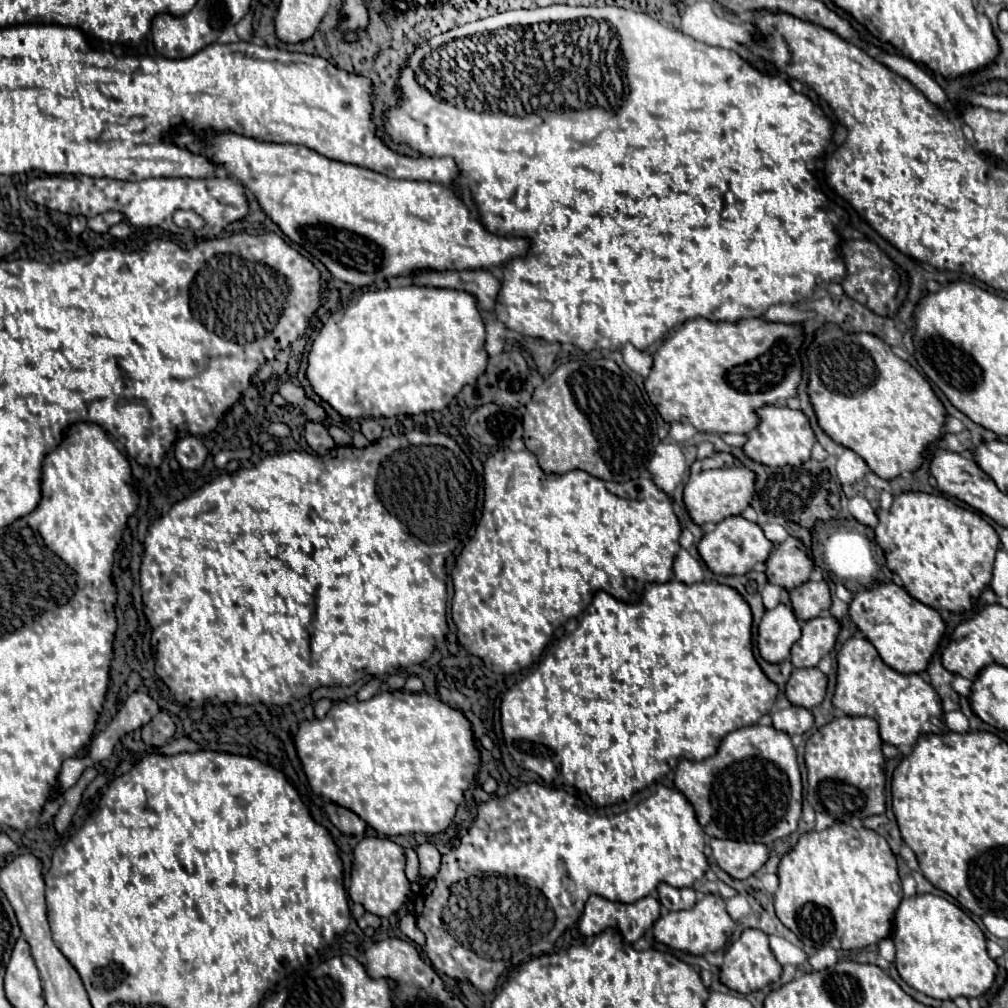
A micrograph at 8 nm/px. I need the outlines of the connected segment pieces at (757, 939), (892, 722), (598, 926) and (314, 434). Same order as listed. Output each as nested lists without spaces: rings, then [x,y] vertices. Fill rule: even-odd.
[[[745,929],[741,933],[741,937],[727,947],[725,961],[723,961],[721,971],[719,971],[719,981],[723,985],[727,985],[729,989],[743,993],[743,995],[759,991],[761,987],[777,981],[779,977],[781,977],[781,965],[777,963],[777,959],[773,957],[773,953],[769,949],[767,935],[759,929]]]
[[[851,637],[837,653],[837,687],[833,705],[847,715],[865,715],[879,723],[879,735],[889,745],[915,745],[921,733],[945,733],[941,699],[917,673],[903,675],[885,665],[877,649],[863,637]]]
[[[591,895],[579,919],[583,935],[599,935],[603,929],[615,927],[627,945],[633,945],[657,919],[661,903],[655,897],[643,897],[635,903],[613,903],[599,895]]]
[[[307,421],[304,425],[304,437],[307,439],[307,445],[317,453],[317,455],[327,455],[335,445],[333,439],[329,437],[327,429],[321,423]]]

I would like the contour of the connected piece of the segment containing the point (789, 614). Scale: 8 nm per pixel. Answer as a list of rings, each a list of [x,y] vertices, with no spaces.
[[[777,605],[765,611],[759,623],[757,651],[767,663],[783,663],[789,657],[789,649],[801,637],[801,625],[791,607]]]

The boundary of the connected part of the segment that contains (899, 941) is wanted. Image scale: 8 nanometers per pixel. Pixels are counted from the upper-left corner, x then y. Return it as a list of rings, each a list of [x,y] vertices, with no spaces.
[[[929,893],[903,899],[893,925],[895,967],[909,987],[933,999],[955,999],[959,995],[969,999],[983,995],[995,981],[997,965],[987,955],[983,931],[947,899]]]

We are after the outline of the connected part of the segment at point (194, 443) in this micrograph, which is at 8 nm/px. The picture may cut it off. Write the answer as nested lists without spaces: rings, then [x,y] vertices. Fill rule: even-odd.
[[[187,435],[175,443],[175,459],[183,469],[189,471],[199,469],[205,463],[205,457],[207,457],[207,449],[203,441],[195,435]]]

